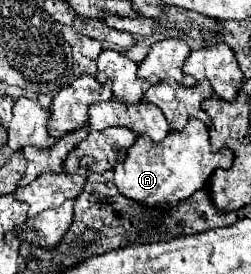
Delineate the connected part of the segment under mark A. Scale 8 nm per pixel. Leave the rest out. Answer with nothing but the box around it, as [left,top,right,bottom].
[115,120,233,210]

